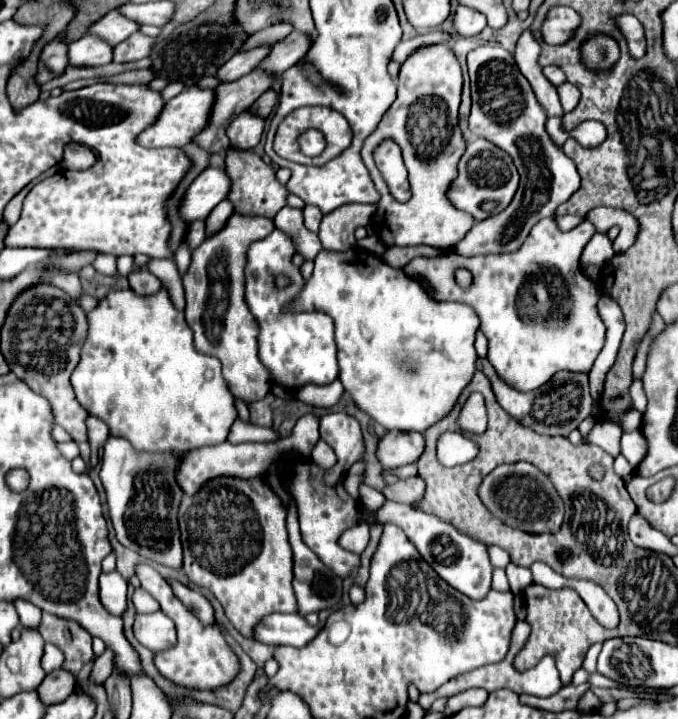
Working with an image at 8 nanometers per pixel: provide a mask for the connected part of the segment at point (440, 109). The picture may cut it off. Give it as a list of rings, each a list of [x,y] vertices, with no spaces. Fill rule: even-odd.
[[[446,45],[422,47],[412,53],[398,75],[398,97],[386,111],[376,133],[372,133],[362,149],[362,159],[382,199],[372,215],[372,227],[386,247],[430,245],[438,249],[452,249],[476,223],[472,215],[452,207],[446,191],[458,175],[458,161],[464,155],[466,139],[458,127],[458,107],[462,95],[462,71],[454,53]],[[382,139],[392,139],[404,153],[412,199],[408,203],[396,201],[380,171],[374,165],[374,149]]]

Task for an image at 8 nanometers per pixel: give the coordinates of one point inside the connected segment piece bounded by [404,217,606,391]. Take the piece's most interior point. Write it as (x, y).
(526, 352)

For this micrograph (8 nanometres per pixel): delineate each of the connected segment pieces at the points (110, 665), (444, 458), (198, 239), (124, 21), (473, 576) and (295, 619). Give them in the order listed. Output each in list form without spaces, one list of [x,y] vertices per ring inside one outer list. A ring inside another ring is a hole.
[[[106,647],[106,651],[100,657],[96,657],[90,679],[96,683],[104,683],[104,679],[108,679],[112,671],[114,671],[114,655],[112,655],[112,649]]]
[[[446,432],[437,441],[438,461],[444,467],[456,467],[470,463],[478,455],[478,443],[460,432]],[[460,442],[460,443],[452,443]]]
[[[192,221],[190,227],[188,227],[188,233],[186,233],[186,241],[190,245],[190,249],[198,247],[206,237],[206,221]]]
[[[110,11],[108,15],[104,15],[98,23],[94,23],[90,27],[90,33],[100,35],[102,39],[116,45],[116,43],[128,39],[138,29],[140,29],[140,23],[134,23],[134,19],[120,15],[120,11]]]
[[[386,500],[384,507],[378,511],[378,521],[381,524],[393,523],[406,529],[408,539],[418,547],[420,555],[426,559],[426,563],[454,589],[460,593],[472,597],[472,599],[484,599],[484,595],[492,589],[492,563],[488,557],[488,547],[476,539],[472,539],[466,533],[460,533],[454,525],[438,519],[436,515],[428,515],[422,511],[414,511],[412,507],[404,503],[394,503]]]
[[[274,613],[262,619],[256,627],[256,639],[268,645],[306,647],[320,631],[320,625],[310,625],[302,615]]]

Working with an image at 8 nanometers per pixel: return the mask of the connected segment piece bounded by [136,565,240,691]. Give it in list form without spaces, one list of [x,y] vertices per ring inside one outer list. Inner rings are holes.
[[[138,565],[136,575],[138,575],[142,587],[154,599],[158,599],[160,609],[168,617],[172,617],[172,621],[176,623],[176,631],[178,631],[178,643],[172,649],[158,651],[154,655],[158,673],[162,677],[166,677],[168,681],[172,681],[174,685],[188,687],[188,689],[210,689],[212,691],[212,689],[232,683],[240,671],[240,661],[238,661],[238,655],[226,643],[218,623],[216,621],[212,625],[200,623],[200,619],[196,619],[196,615],[190,609],[186,609],[182,605],[182,601],[172,593],[170,583],[158,571],[154,571],[150,565]]]

